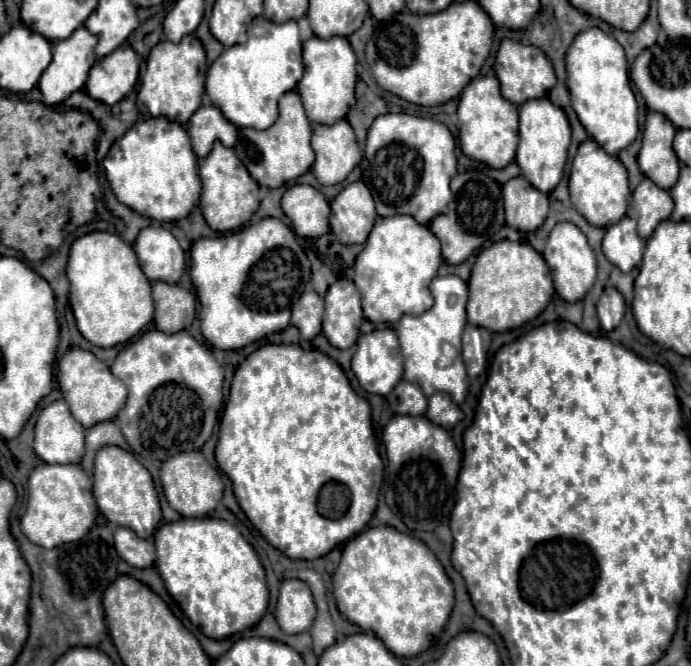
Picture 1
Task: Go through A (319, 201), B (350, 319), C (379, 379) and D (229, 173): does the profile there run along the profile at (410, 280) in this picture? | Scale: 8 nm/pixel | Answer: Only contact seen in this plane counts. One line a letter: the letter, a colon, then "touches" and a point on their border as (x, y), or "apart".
A: apart
B: touches (360, 296)
C: touches (386, 324)
D: apart

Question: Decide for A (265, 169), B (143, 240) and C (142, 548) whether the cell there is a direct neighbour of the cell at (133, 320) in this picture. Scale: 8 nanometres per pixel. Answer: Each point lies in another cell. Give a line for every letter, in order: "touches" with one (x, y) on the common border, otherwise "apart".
A: apart
B: touches (139, 264)
C: apart

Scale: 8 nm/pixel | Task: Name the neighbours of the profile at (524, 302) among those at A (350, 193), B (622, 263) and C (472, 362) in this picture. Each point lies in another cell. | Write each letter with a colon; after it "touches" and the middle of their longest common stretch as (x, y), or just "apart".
A: apart
B: apart
C: touches (481, 327)

